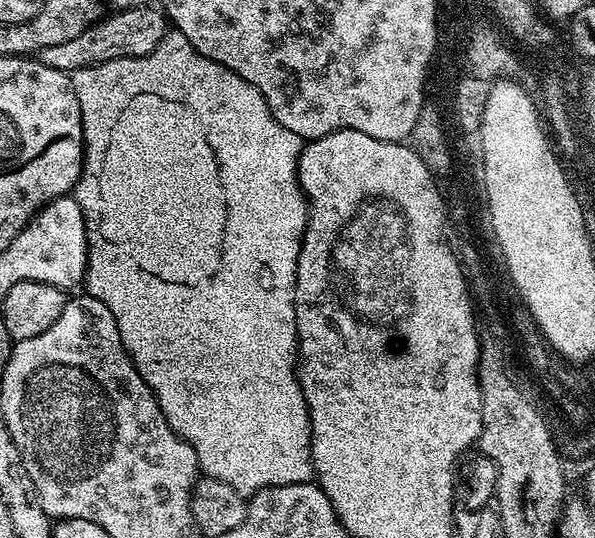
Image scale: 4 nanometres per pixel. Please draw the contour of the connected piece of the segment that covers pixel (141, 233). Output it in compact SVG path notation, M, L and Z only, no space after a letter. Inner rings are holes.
M176 31L166 32L159 47L147 55L111 59L91 69L74 69L71 80L75 99L79 99L81 134L85 137L85 160L81 162L81 178L75 189L85 216L89 244L84 292L99 299L115 315L121 341L134 367L153 389L169 426L196 451L204 476L219 479L219 483L227 483L227 487L235 487L235 491L246 495L276 485L312 482L315 474L311 459L311 419L297 381L299 350L295 323L297 260L301 237L309 222L309 203L297 182L303 139L273 118L263 95L251 83L195 51L184 35Z

